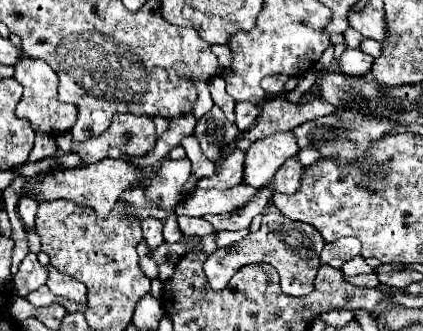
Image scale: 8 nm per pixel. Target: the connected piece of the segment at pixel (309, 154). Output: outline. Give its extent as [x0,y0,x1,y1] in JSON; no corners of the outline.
[297,149,319,167]

